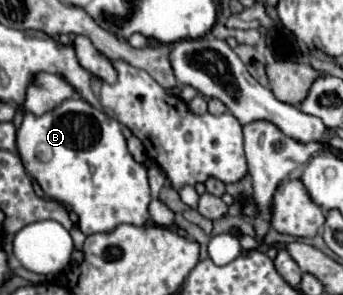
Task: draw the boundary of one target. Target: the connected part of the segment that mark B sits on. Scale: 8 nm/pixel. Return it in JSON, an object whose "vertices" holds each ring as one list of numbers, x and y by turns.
{"vertices":[[82,97,66,99,62,105,40,117,26,113,16,133,16,151,26,173,42,187,42,191,54,201,68,205,78,215,78,229,84,235,110,233,122,223,130,225,148,223,150,219,148,205,152,197,146,167,142,163,136,163,128,153,120,123,102,113,100,109,92,107]]}

